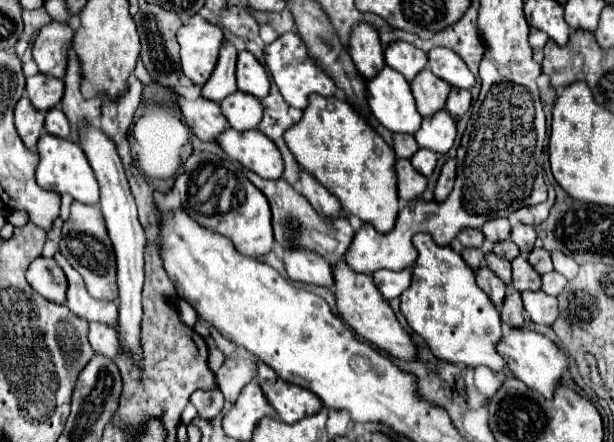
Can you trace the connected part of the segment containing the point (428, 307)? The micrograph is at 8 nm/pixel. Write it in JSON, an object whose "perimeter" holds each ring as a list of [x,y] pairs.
{"perimeter":[[[428,233],[414,235],[412,243],[418,251],[418,259],[412,267],[412,285],[400,295],[402,315],[406,317],[412,331],[418,333],[428,343],[432,353],[442,361],[456,363],[456,365],[462,363],[468,367],[484,365],[484,367],[490,367],[492,371],[502,371],[506,367],[506,363],[496,353],[496,345],[502,339],[500,315],[498,315],[496,307],[492,305],[492,301],[488,299],[488,295],[484,295],[484,291],[476,285],[474,269],[470,269],[470,265],[466,265],[466,261],[460,257],[460,253],[456,253],[448,245],[444,245],[444,247],[438,245]]]}

